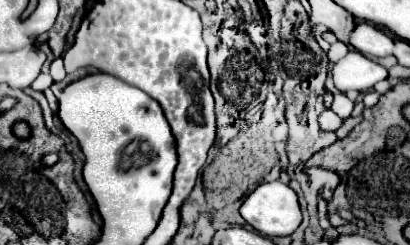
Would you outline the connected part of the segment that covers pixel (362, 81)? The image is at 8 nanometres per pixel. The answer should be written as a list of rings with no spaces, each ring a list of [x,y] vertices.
[[[350,50],[342,60],[338,60],[332,66],[332,78],[334,86],[340,92],[366,92],[370,90],[376,82],[388,78],[388,70],[374,60],[366,58],[364,54]]]

